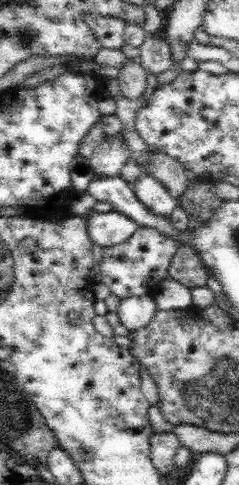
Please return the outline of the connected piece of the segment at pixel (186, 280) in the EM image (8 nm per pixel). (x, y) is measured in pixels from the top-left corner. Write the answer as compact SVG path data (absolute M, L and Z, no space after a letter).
M179 246L177 254L171 260L168 276L190 288L207 286L209 278L199 255L187 246Z

